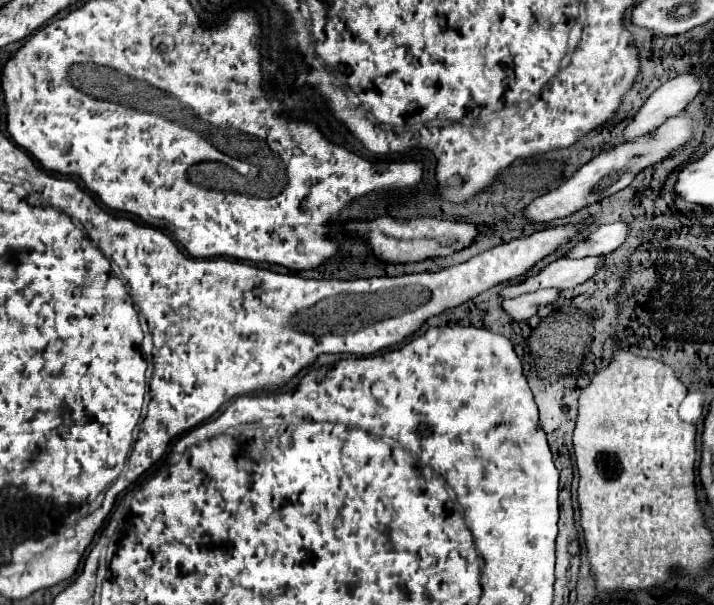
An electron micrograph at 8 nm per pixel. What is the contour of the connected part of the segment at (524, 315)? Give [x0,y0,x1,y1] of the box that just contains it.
[500,290,560,322]

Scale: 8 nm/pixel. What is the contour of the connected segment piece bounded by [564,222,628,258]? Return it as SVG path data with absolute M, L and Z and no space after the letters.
M624 222L616 224L602 224L594 232L590 232L582 242L570 248L564 256L566 258L586 258L586 256L602 256L616 250L628 234L628 226Z

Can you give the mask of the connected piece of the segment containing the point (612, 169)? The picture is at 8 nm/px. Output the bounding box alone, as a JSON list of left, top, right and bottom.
[522,112,692,224]

